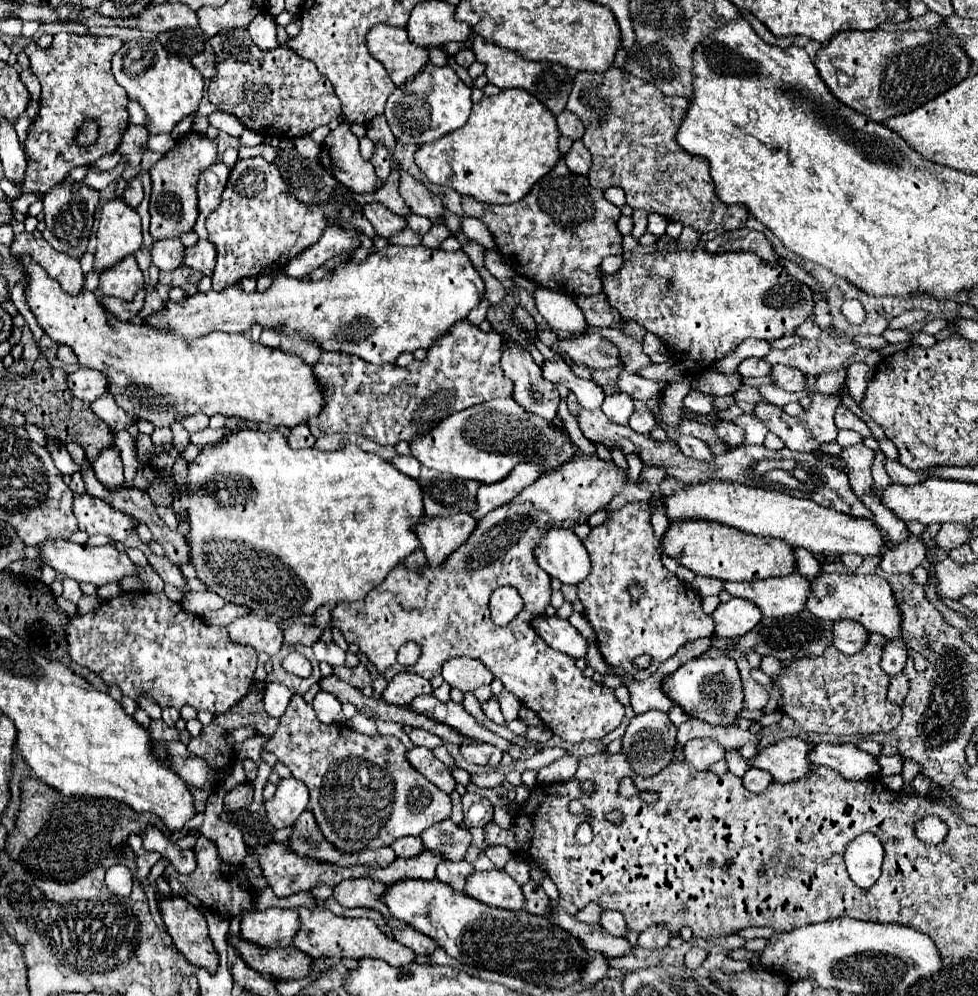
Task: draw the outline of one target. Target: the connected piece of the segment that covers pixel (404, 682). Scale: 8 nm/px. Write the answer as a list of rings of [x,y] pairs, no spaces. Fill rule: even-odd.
[[[398,673],[394,681],[388,683],[388,689],[382,693],[382,699],[394,705],[410,705],[410,701],[418,695],[430,695],[432,685],[428,679],[416,677],[412,673]]]

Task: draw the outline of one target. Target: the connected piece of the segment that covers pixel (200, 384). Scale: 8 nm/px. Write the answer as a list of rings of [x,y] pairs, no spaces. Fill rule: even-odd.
[[[20,257],[26,273],[26,303],[34,313],[42,331],[58,345],[68,345],[82,367],[96,369],[108,379],[108,393],[114,395],[120,409],[126,413],[150,421],[154,427],[172,427],[194,413],[204,413],[208,417],[220,413],[224,417],[234,417],[242,421],[272,423],[294,427],[314,417],[322,409],[322,393],[314,385],[312,367],[300,357],[284,353],[280,349],[270,349],[260,343],[252,343],[246,335],[230,335],[222,331],[208,333],[198,339],[182,339],[174,333],[164,333],[148,325],[134,325],[116,319],[106,313],[96,293],[82,289],[78,295],[70,295],[60,289],[58,281],[52,279],[32,257]]]

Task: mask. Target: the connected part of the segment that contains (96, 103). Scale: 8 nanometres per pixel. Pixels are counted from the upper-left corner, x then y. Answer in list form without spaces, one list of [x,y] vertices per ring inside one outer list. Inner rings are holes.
[[[56,33],[48,49],[40,49],[34,41],[24,45],[30,69],[42,85],[42,97],[38,117],[30,125],[24,141],[28,169],[18,185],[20,193],[48,193],[54,185],[62,183],[74,167],[88,167],[102,155],[118,149],[120,139],[128,129],[128,95],[114,81],[110,61],[120,47],[120,37],[90,37],[72,33]],[[86,119],[94,119],[98,123],[98,139],[90,147],[80,147],[76,143],[76,135]]]

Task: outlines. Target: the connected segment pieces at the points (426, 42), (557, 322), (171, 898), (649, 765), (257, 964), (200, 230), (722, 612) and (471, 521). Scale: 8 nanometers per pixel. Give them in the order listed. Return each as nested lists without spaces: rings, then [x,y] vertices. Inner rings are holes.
[[[424,1],[410,15],[410,21],[408,21],[408,27],[406,27],[408,39],[418,47],[440,47],[440,45],[446,45],[450,41],[458,41],[458,43],[468,41],[468,37],[472,35],[472,29],[466,23],[454,21],[454,9],[456,7],[446,5],[446,1]]]
[[[538,287],[534,299],[536,299],[536,309],[542,313],[542,317],[552,329],[568,331],[574,335],[584,335],[588,331],[588,323],[580,307],[570,297]]]
[[[162,895],[158,899],[158,913],[166,925],[166,931],[168,935],[172,937],[172,943],[174,947],[192,963],[192,965],[200,965],[204,969],[208,969],[210,973],[214,973],[214,969],[218,967],[218,953],[208,937],[208,925],[206,925],[206,919],[204,915],[194,909],[184,897],[180,895]]]
[[[656,709],[636,715],[630,721],[626,735],[622,737],[622,751],[626,753],[634,773],[638,775],[654,775],[662,771],[674,759],[674,747],[676,747],[676,727],[668,719],[668,713]]]
[[[230,933],[226,935],[226,939],[232,947],[236,947],[246,965],[254,967],[262,975],[270,975],[272,979],[302,979],[310,973],[312,959],[296,947],[266,949]]]
[[[220,161],[200,173],[200,179],[196,185],[198,187],[198,219],[194,225],[194,233],[198,235],[198,239],[208,239],[208,233],[204,227],[206,217],[218,207],[218,201],[220,201],[222,189],[226,187],[228,175],[230,175],[230,169]]]
[[[730,599],[728,603],[718,605],[712,617],[716,623],[714,635],[734,639],[746,635],[752,627],[756,627],[762,617],[762,611],[752,601]]]
[[[458,513],[452,517],[422,517],[422,523],[414,525],[414,533],[420,539],[422,551],[430,565],[442,563],[448,553],[458,549],[466,537],[474,531],[478,521],[470,513]]]

